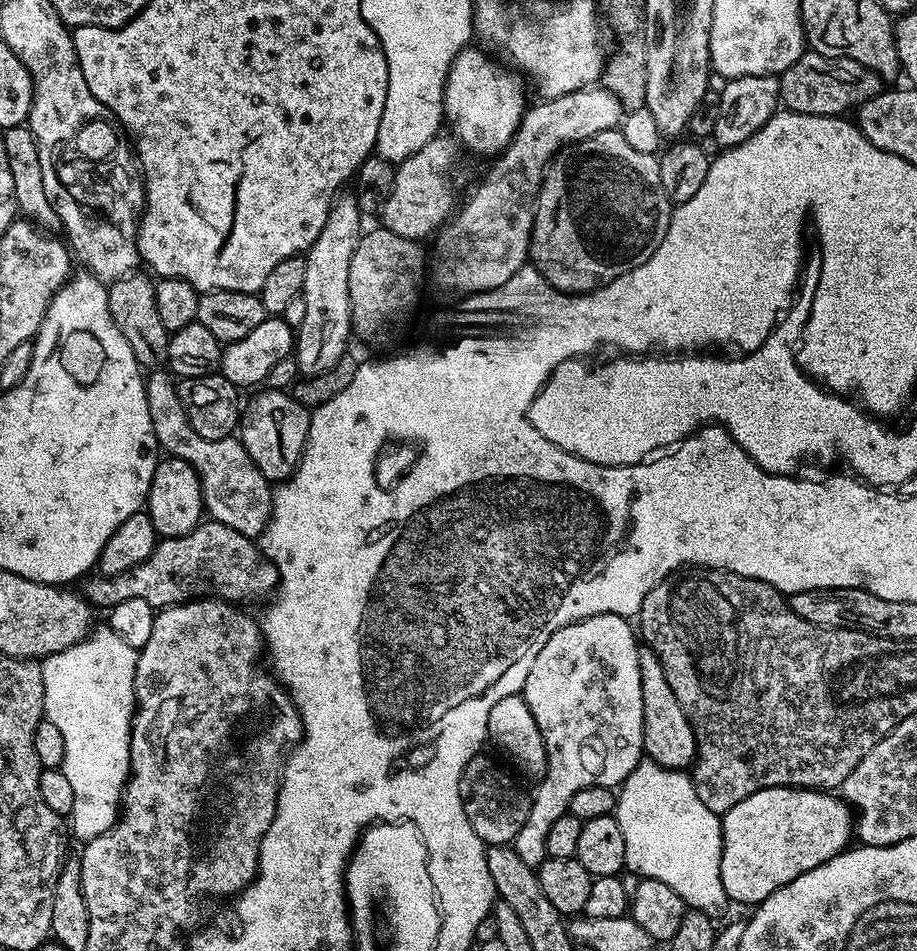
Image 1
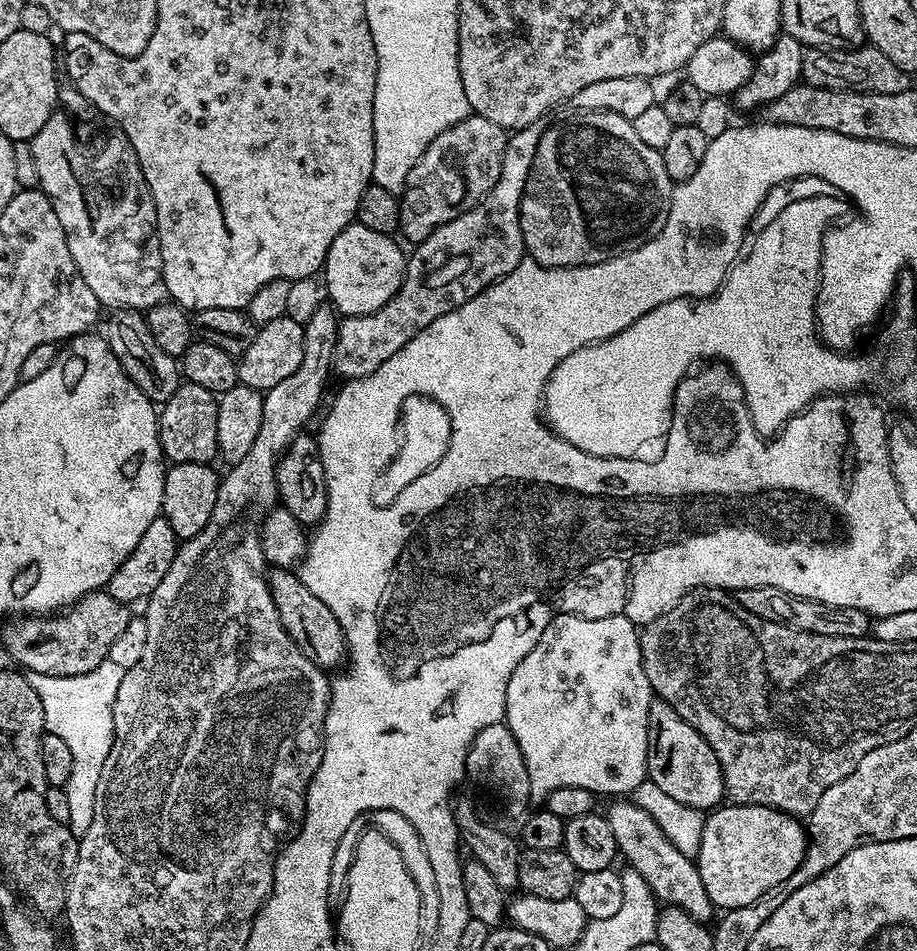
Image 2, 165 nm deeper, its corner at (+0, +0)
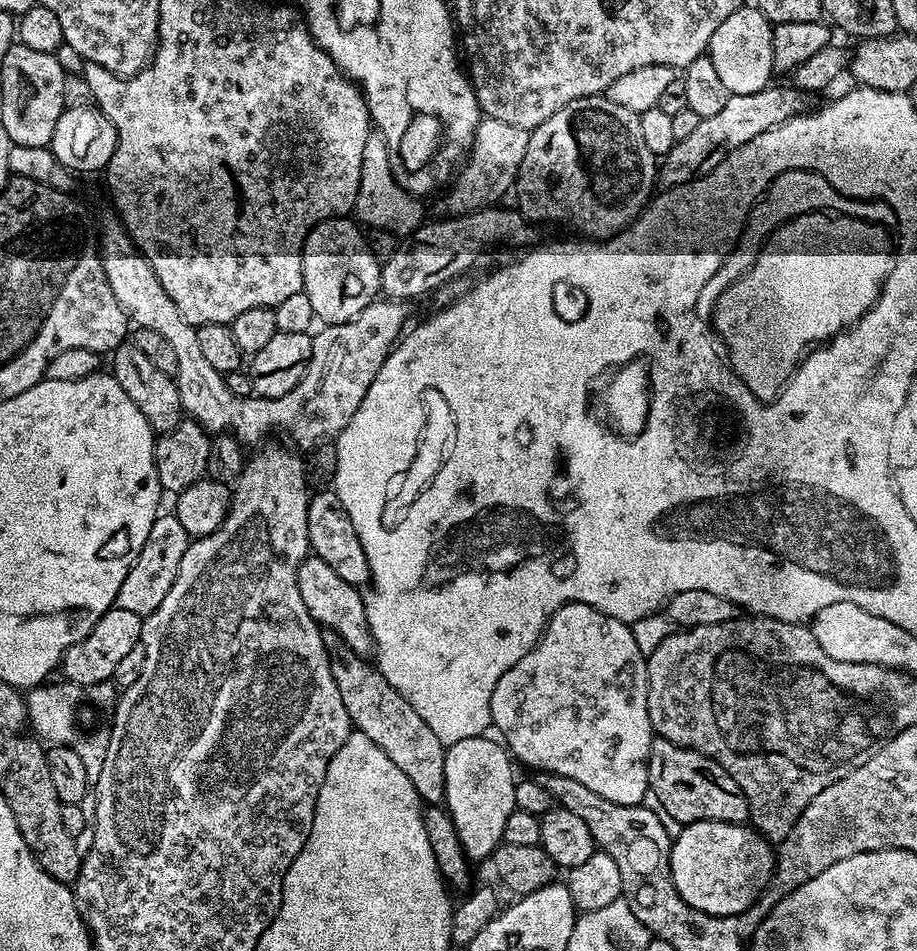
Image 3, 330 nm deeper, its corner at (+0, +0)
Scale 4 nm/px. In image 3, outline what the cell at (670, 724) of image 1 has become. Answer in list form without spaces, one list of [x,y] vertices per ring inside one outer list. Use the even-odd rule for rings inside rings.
[[[656,736],[650,746],[648,790],[651,799],[660,803],[659,811],[674,818],[681,826],[703,820],[742,824],[749,819],[748,803],[738,782],[734,782],[718,762],[692,748],[679,748],[661,736]]]

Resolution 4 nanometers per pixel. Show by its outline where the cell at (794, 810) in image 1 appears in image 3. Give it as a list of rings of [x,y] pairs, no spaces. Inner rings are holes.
[[[703,820],[685,824],[672,840],[670,874],[682,902],[711,916],[739,917],[772,877],[774,848],[755,827]]]

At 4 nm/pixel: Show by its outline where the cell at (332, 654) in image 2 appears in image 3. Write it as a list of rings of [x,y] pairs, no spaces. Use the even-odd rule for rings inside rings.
[[[331,634],[325,635],[324,644],[328,647],[328,654],[332,657],[330,670],[334,674],[334,682],[338,682],[338,694],[342,694],[342,702],[346,706],[346,714],[350,714],[353,729],[361,732],[374,746],[381,748],[414,782],[414,790],[420,795],[425,805],[443,805],[444,791],[446,790],[446,758],[444,757],[445,744],[440,741],[438,734],[422,722],[422,714],[410,706],[390,682],[380,673],[375,663],[365,657],[357,656],[340,641],[340,637]]]

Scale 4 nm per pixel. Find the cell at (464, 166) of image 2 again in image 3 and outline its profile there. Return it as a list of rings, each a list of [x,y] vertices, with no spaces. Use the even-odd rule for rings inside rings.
[[[487,118],[481,119],[472,151],[463,165],[462,171],[455,177],[451,187],[447,189],[449,192],[448,197],[444,200],[444,208],[448,211],[445,213],[449,217],[463,216],[477,211],[481,205],[495,205],[497,202],[503,201],[500,199],[507,192],[509,195],[513,191],[516,175],[522,166],[522,158],[526,158],[528,133],[527,128],[509,126],[506,122]]]

